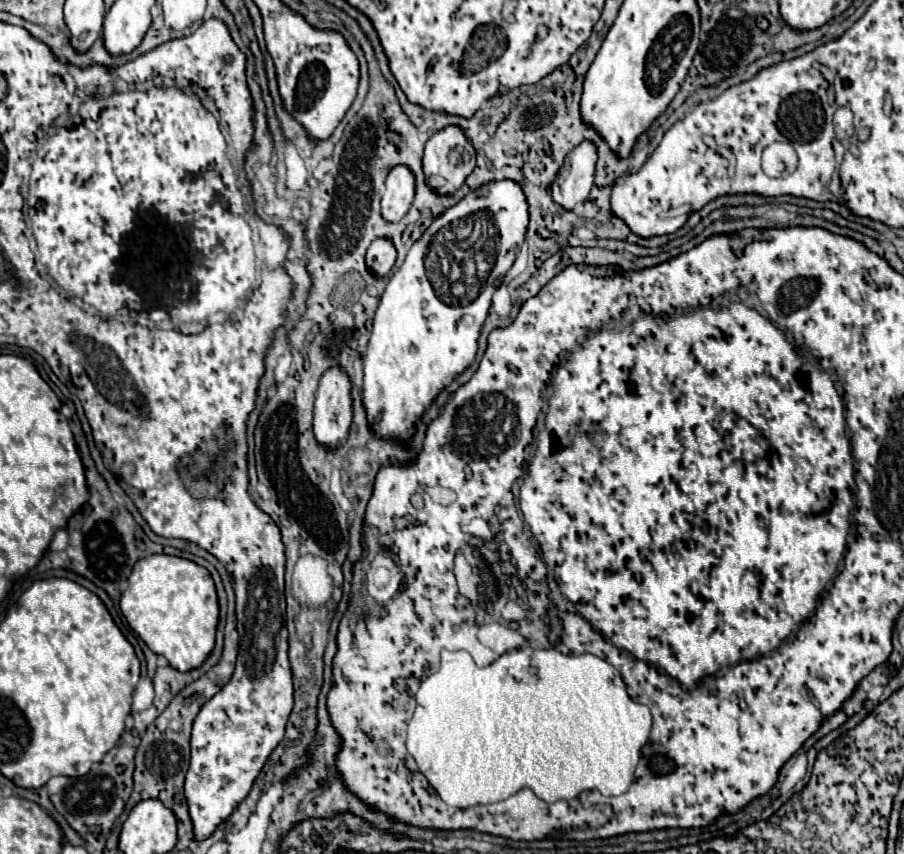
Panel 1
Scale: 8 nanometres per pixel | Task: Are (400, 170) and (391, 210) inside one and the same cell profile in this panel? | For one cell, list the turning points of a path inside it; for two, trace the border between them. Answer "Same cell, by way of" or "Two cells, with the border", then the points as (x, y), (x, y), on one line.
Same cell, by way of (401, 191)

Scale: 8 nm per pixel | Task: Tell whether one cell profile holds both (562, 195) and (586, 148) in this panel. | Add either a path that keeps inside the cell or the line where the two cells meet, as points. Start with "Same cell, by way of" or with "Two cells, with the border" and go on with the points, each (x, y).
Same cell, by way of (575, 173)

